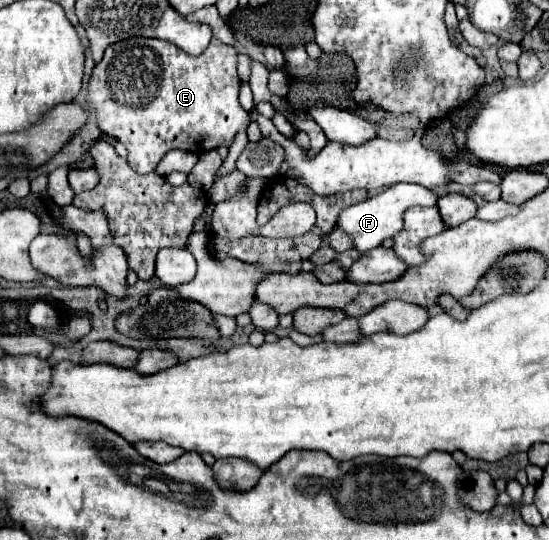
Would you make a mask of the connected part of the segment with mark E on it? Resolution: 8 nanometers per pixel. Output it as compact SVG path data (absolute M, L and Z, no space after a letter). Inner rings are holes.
M128 38L106 48L104 58L96 64L88 82L86 100L96 112L98 128L120 140L128 148L128 164L138 174L148 174L158 166L168 150L186 150L202 154L220 146L230 148L236 134L250 124L248 112L238 102L240 80L236 74L236 50L218 38L200 56L176 50L174 44L156 38Z

